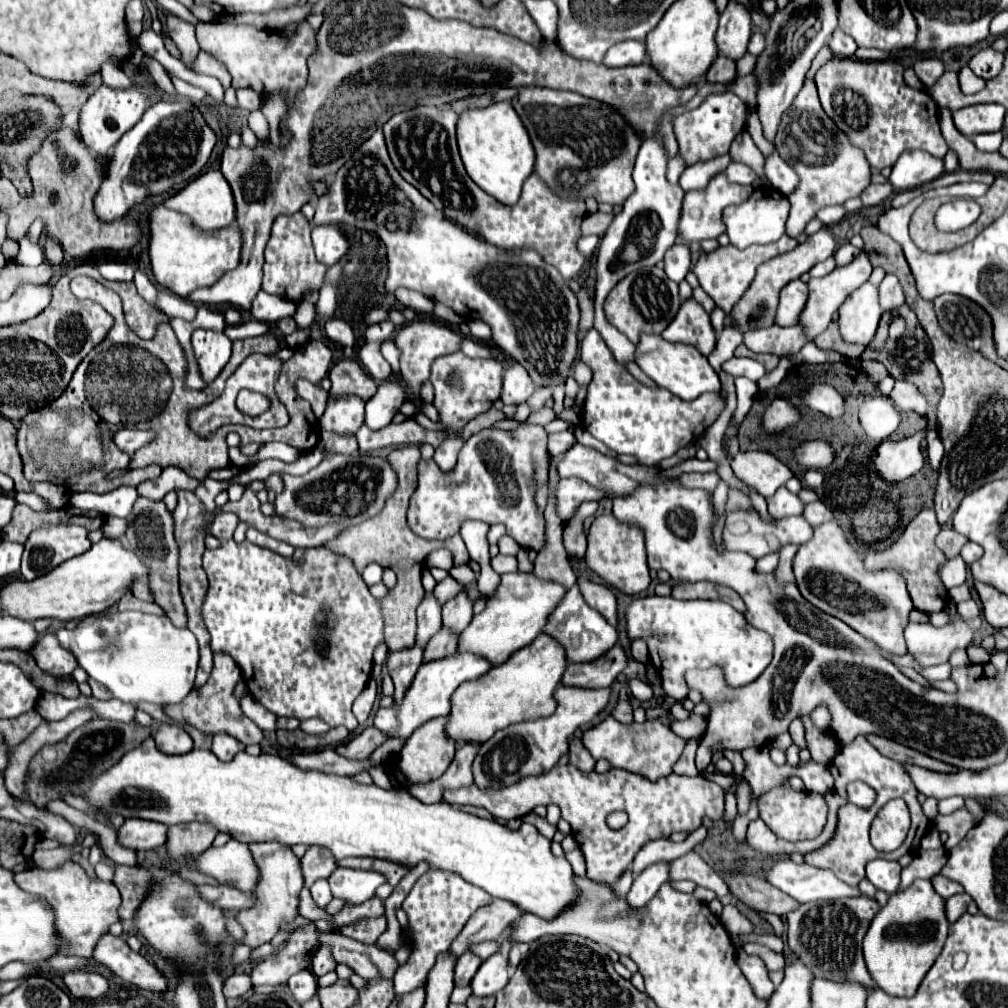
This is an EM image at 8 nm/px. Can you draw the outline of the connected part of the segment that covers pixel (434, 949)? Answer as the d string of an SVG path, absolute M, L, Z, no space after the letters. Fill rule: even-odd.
M428 871L424 873L408 893L408 897L402 903L402 909L408 915L408 943L412 947L412 953L408 961L398 969L394 977L394 991L396 993L410 993L418 989L428 971L434 967L434 961L438 953L448 951L454 937L462 931L464 923L468 921L468 915L472 915L482 905L490 905L494 901L486 891L466 883L460 875L448 873L448 871Z

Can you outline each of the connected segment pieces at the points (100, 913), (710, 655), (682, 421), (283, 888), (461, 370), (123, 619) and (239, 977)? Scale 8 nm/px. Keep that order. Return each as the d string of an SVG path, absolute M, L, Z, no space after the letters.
M68 861L66 865L58 869L26 869L16 873L16 883L20 889L34 893L42 899L46 899L52 909L56 911L56 929L58 935L68 941L66 955L80 955L80 957L92 957L94 945L104 935L112 923L118 923L118 905L120 905L120 893L114 883L106 881L92 881L86 871L78 865Z
M650 595L634 599L626 607L624 617L628 639L646 641L650 651L650 663L662 677L664 693L680 703L689 693L684 677L688 669L708 669L712 665L720 665L724 669L728 685L742 687L758 679L772 661L772 637L764 631L750 627L742 613L722 601L678 601L672 597Z
M594 327L580 343L580 359L594 375L584 401L584 429L608 449L632 455L642 465L656 465L662 459L672 457L690 441L698 441L726 405L722 393L702 393L702 397L696 397L694 401L682 401L662 387L646 387L614 361L614 355L606 349L602 335L594 331Z
M252 843L250 845L254 863L258 865L258 885L252 891L254 897L258 897L258 905L254 909L242 909L236 913L236 921L244 929L244 937L236 941L236 945L248 945L260 947L262 943L270 943L282 925L292 923L298 917L298 897L302 891L302 871L300 871L300 859L290 851L290 847L282 843Z
M462 351L450 353L446 357L434 359L430 381L434 385L434 407L438 409L440 423L448 429L450 437L440 445L434 453L433 459L438 463L442 471L454 469L463 441L458 437L462 427L474 419L480 413L486 413L494 401L500 397L500 387L502 387L502 365L496 359L472 359L466 357Z
M108 611L100 615L90 615L84 617L76 629L58 629L56 637L60 645L68 651L74 653L78 659L80 667L98 683L108 687L112 695L120 701L126 703L156 703L156 705L166 705L166 703L180 703L190 689L194 687L194 677L196 677L196 667L198 667L198 643L196 637L190 633L190 629L178 629L172 625L172 621L166 615L146 615L140 611Z
M234 973L224 981L224 995L226 997L242 997L252 989L252 981L248 973Z

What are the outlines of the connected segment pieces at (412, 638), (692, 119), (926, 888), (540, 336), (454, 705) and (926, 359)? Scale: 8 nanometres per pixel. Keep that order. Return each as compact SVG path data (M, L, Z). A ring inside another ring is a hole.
M412 445L412 447L394 449L388 455L388 459L390 459L394 471L398 473L398 489L388 499L382 513L364 521L362 525L354 525L350 529L346 529L346 533L340 533L338 539L328 541L322 547L330 549L332 553L338 553L342 557L348 557L360 575L365 566L371 563L378 563L378 565L382 565L382 568L390 568L396 573L398 585L394 589L390 589L386 597L380 599L380 605L382 605L382 617L384 617L384 643L388 645L390 651L398 651L404 647L412 647L416 643L416 607L424 597L424 587L422 587L420 579L422 579L422 565L424 565L426 555L445 545L453 555L454 566L459 566L466 564L469 560L469 553L459 534L447 539L445 543L444 541L428 541L428 539L422 539L416 533L412 533L410 527L406 525L408 499L416 491L416 483L418 483L418 471L416 471L416 465L420 461L418 447Z
M714 93L702 101L692 111L682 113L674 123L674 135L678 137L678 155L684 159L686 167L726 155L732 139L744 129L746 123L746 103L734 93Z
M916 879L904 893L890 895L888 905L878 911L864 937L864 959L874 983L888 995L912 997L942 951L948 925L944 899L934 891L930 881Z
M378 129L368 141L366 145L362 145L348 163L342 165L342 169L334 175L334 181L330 183L330 189L328 189L328 195L320 197L318 203L316 203L316 215L314 215L314 221L312 225L334 225L334 223L344 223L352 229L366 229L370 233L376 233L376 237L380 237L380 241L384 243L386 247L386 259L388 259L388 277L386 277L386 291L392 295L396 287L406 287L406 289L414 289L418 293L424 293L426 297L430 297L432 301L440 301L444 305L448 305L450 309L454 309L460 317L464 319L482 319L484 323L490 325L492 329L492 341L502 349L506 351L510 357L514 357L518 363L522 363L526 367L526 371L530 373L534 385L540 389L540 387L556 387L558 383L566 383L572 367L574 367L574 361L578 359L578 321L580 321L580 307L578 307L578 299L576 295L572 293L572 289L568 287L568 283L562 279L562 275L558 273L558 269L554 269L554 265L546 265L542 261L542 257L536 253L536 251L506 251L506 249L498 249L496 245L490 245L474 235L470 235L468 231L464 231L462 227L454 225L452 221L448 221L442 211L438 211L416 187L412 187L410 183L406 183L402 179L402 175L394 169L392 161L388 151L386 151L386 143L384 143L384 135L382 135L382 129Z
M538 635L530 645L514 651L502 665L492 667L490 673L460 685L450 697L450 725L446 735L460 743L484 743L498 729L510 727L512 723L542 719L554 713L554 689L560 683L562 671L566 669L566 655L562 645L548 635Z
M918 323L918 327L916 327L914 331L908 329L908 331L896 341L894 347L890 347L886 341L872 341L862 355L864 355L864 359L876 359L876 361L884 363L886 369L890 371L890 375L892 375L894 379L910 381L910 383L914 383L922 393L934 397L934 401L930 401L930 407L934 409L934 403L936 403L938 397L942 395L942 379L940 379L938 367L934 365L934 361L932 361L932 357L930 357L930 349L932 349L932 345L930 345L926 333L922 331L922 327L920 327L920 323Z

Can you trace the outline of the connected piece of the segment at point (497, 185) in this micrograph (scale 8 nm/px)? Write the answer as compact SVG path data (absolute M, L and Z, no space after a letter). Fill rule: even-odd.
M510 101L492 103L484 109L464 111L456 123L456 139L464 167L478 183L478 187L488 195L494 195L500 203L514 205L520 197L522 183L534 171L536 155L530 137Z

